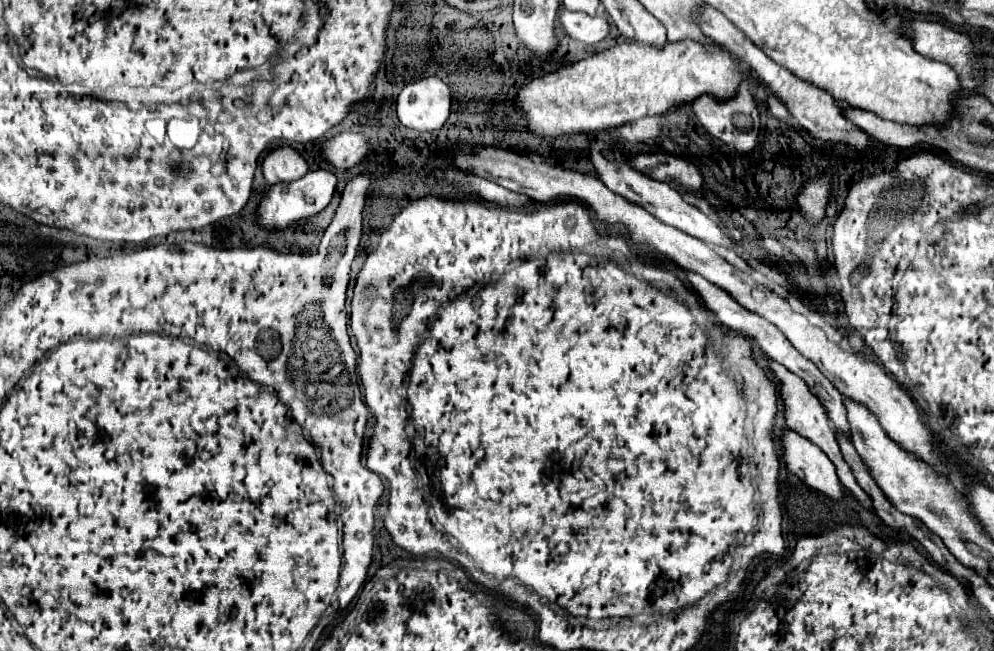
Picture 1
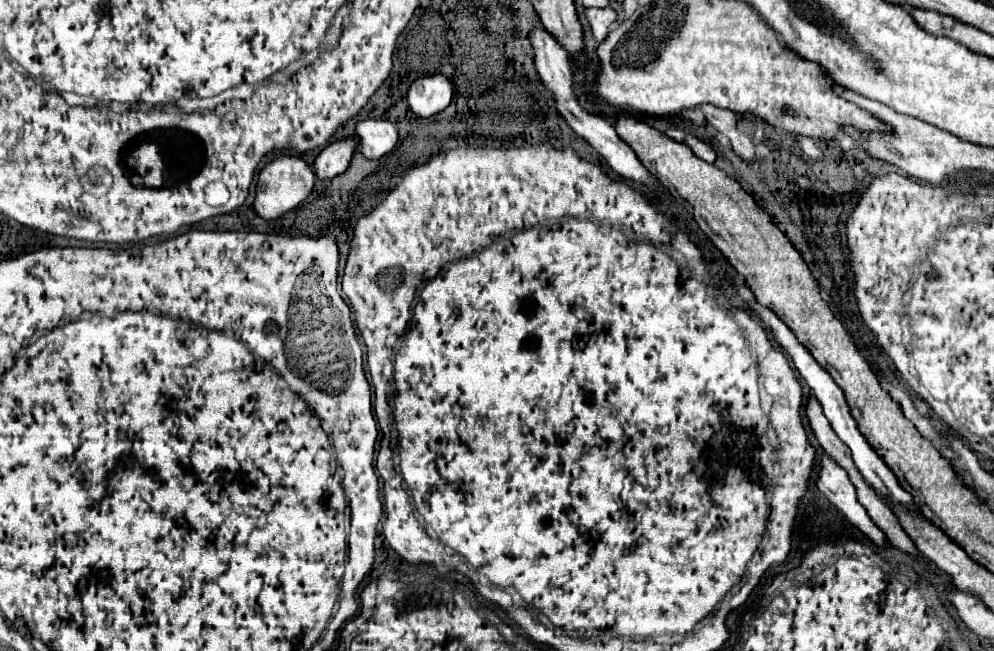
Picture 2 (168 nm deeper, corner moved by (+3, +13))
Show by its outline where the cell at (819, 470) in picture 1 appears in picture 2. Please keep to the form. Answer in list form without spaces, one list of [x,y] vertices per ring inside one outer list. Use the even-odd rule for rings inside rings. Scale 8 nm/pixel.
[[[823,455],[819,463],[819,477],[817,477],[817,489],[861,531],[865,533],[873,543],[883,547],[887,543],[883,531],[871,521],[865,507],[857,501],[857,491],[849,483],[849,475],[829,457]]]

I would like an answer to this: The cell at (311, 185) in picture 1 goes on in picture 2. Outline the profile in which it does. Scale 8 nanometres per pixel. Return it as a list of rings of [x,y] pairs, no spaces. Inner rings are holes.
[[[353,139],[329,143],[315,159],[315,177],[325,181],[325,179],[333,179],[333,177],[341,175],[349,167],[353,149],[355,149]]]

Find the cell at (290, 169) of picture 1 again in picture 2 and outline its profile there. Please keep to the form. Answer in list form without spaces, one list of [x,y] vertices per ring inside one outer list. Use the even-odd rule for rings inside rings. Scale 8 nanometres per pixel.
[[[283,153],[273,157],[259,173],[259,181],[257,181],[257,197],[255,197],[255,211],[259,213],[259,217],[265,219],[277,219],[283,213],[291,211],[293,207],[297,207],[303,199],[309,197],[311,189],[315,183],[315,175],[311,171],[311,167],[301,159],[299,153]]]

